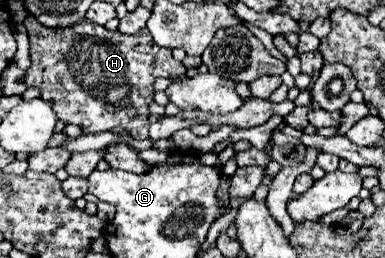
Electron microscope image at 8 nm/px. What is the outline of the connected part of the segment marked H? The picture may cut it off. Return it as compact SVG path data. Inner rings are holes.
M27 16L23 26L29 34L29 56L31 56L31 68L25 74L27 86L37 86L41 90L41 98L53 100L53 110L57 112L59 120L81 126L83 134L99 134L107 132L111 128L125 128L133 138L145 140L149 132L149 104L153 102L153 82L159 76L171 76L177 72L177 76L185 74L185 66L181 62L175 62L171 48L161 48L153 42L153 36L149 36L147 30L141 30L139 34L121 34L107 30L105 26L93 24L89 20L81 20L69 28L47 28L43 26L35 16ZM89 120L97 120L97 128L89 128Z

